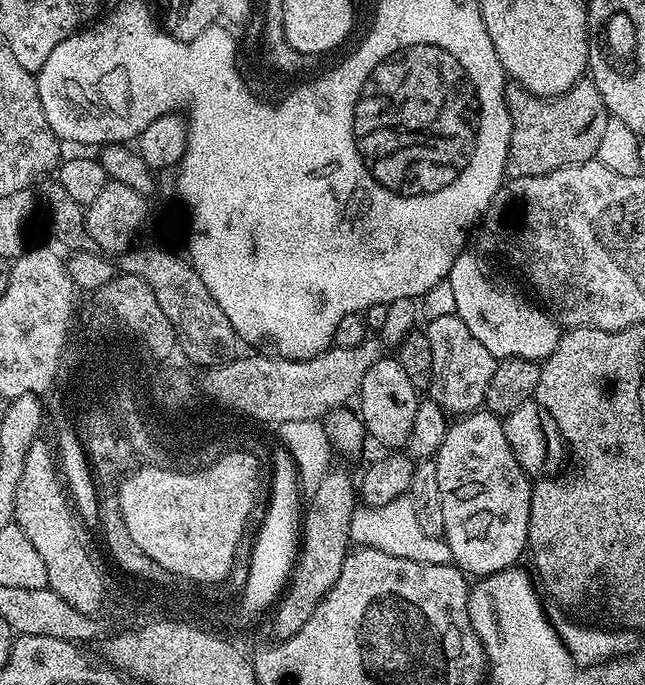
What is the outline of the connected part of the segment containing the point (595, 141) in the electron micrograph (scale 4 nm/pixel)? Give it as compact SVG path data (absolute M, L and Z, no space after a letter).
M591 78L580 79L561 96L551 98L535 96L521 87L515 91L509 91L506 96L512 119L509 177L550 174L566 166L596 159L596 151L602 142L602 134L606 134L606 122L610 117L608 107L602 102L602 94L598 94L598 86L594 86Z

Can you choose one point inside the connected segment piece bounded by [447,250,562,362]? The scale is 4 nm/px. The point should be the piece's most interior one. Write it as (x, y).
(505, 322)

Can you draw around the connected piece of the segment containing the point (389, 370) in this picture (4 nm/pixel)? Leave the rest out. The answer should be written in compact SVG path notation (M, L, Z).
M385 358L370 366L366 378L362 378L359 400L358 415L364 422L365 433L371 439L373 436L384 450L403 449L414 430L414 410L418 410L421 397L410 378L406 378L406 370L402 370L395 358Z

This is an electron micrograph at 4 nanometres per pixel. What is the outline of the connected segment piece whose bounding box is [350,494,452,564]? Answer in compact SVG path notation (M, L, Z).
M407 494L386 502L384 506L357 506L350 522L352 544L361 548L382 550L382 554L394 554L398 558L410 558L410 562L423 564L450 564L450 546L439 536L424 533L414 519L414 506L410 506Z

